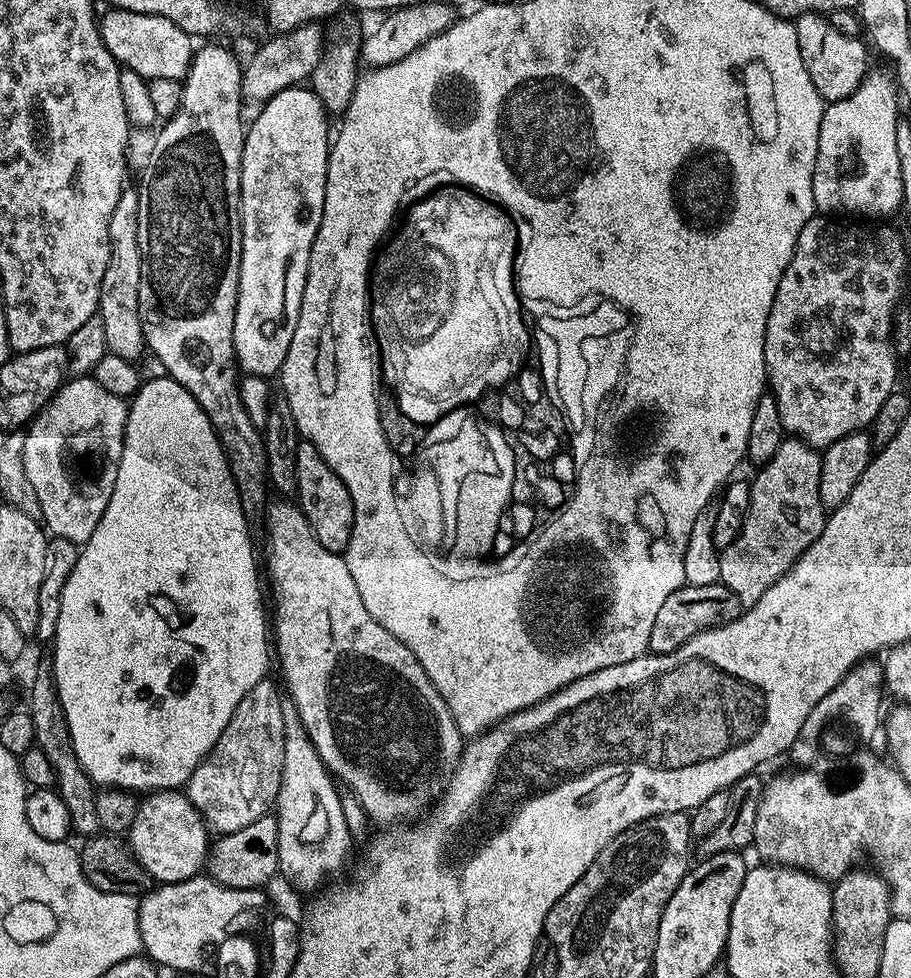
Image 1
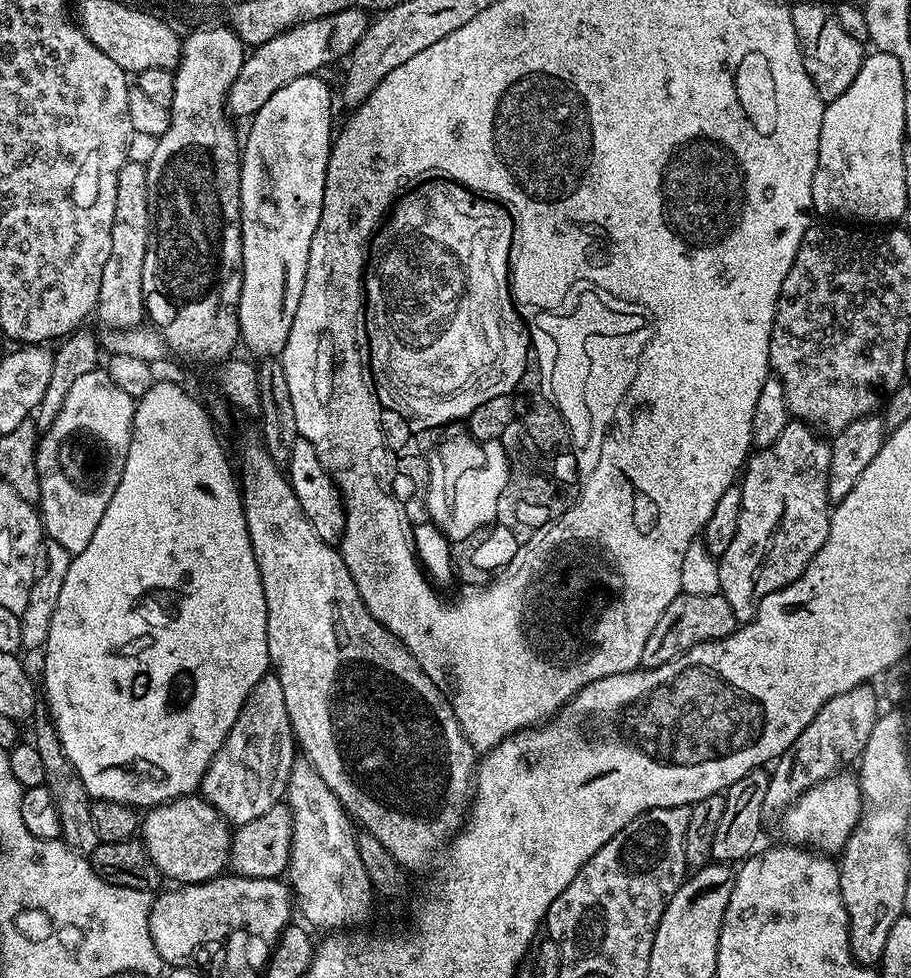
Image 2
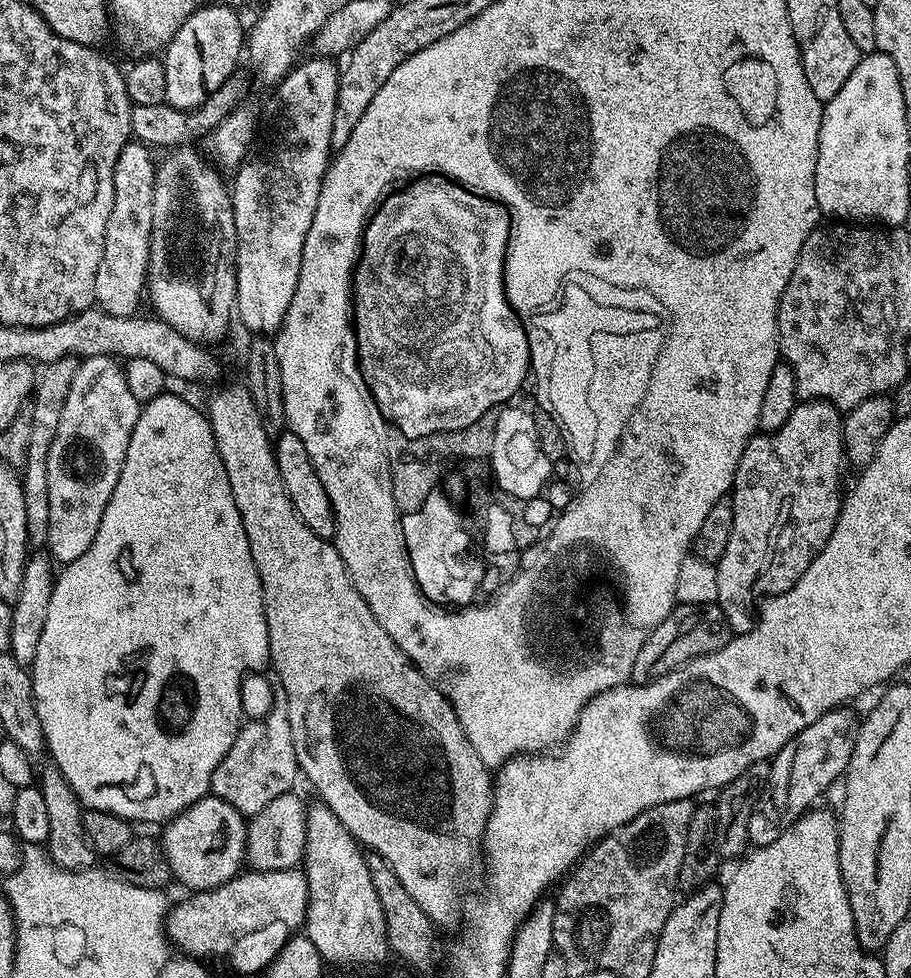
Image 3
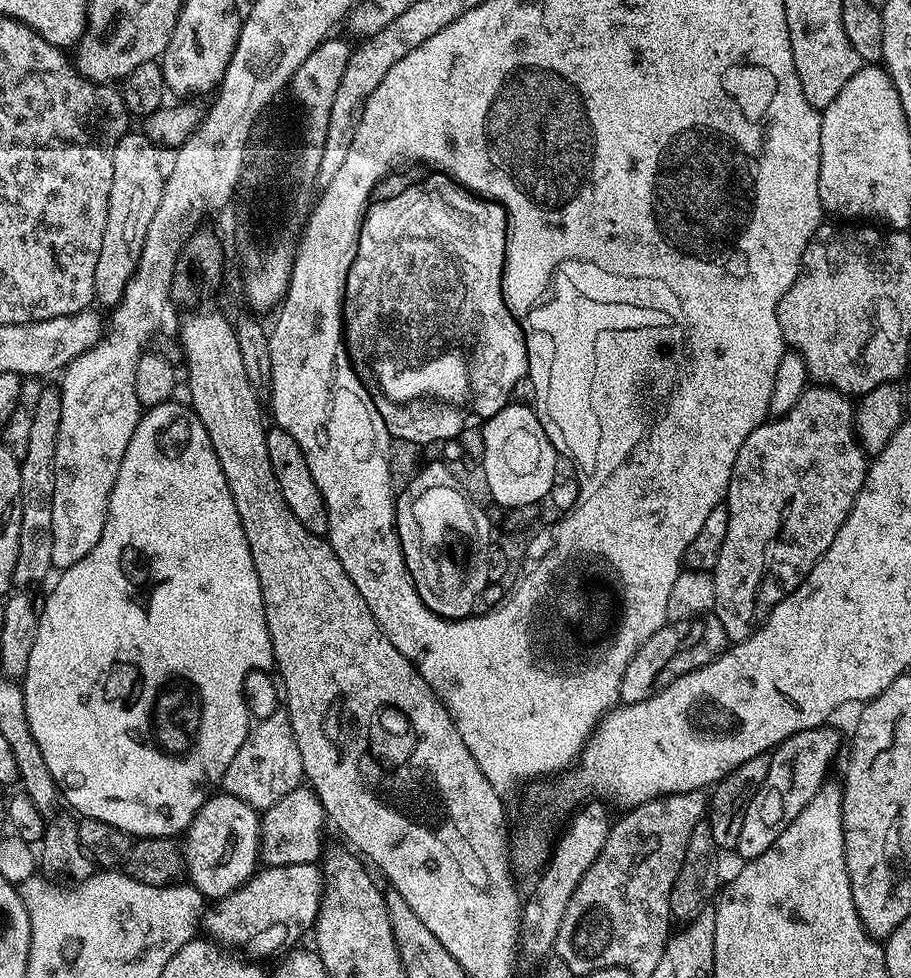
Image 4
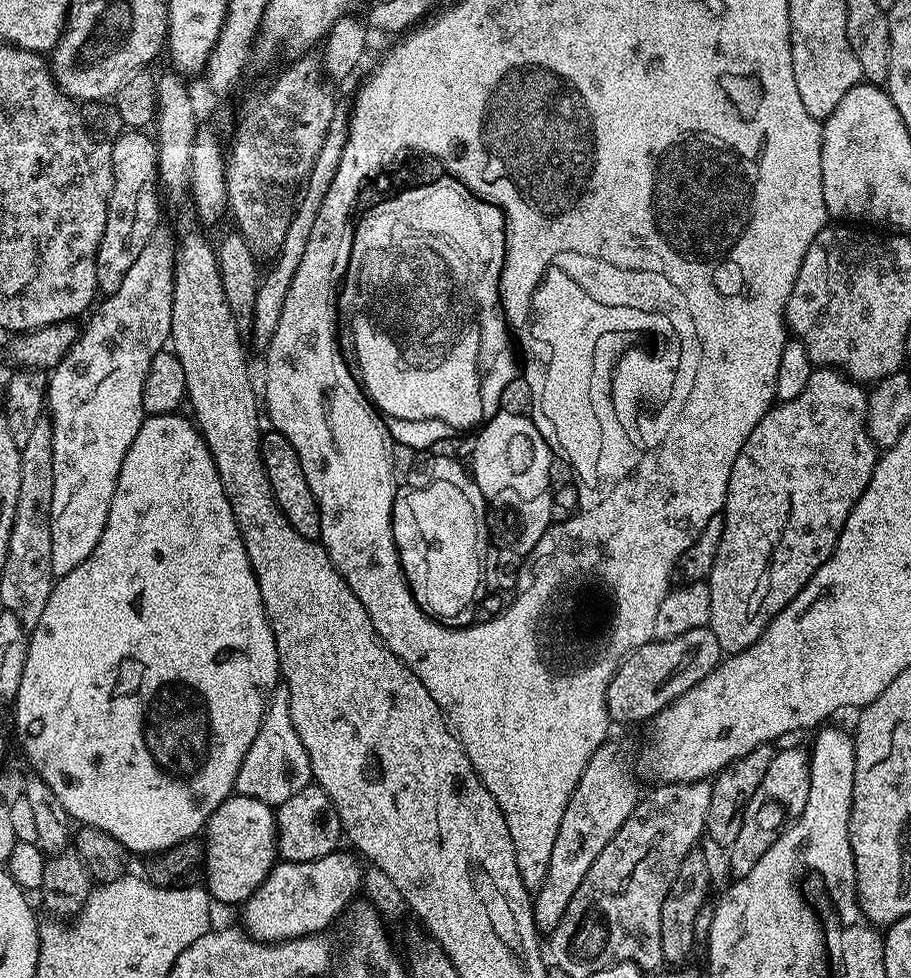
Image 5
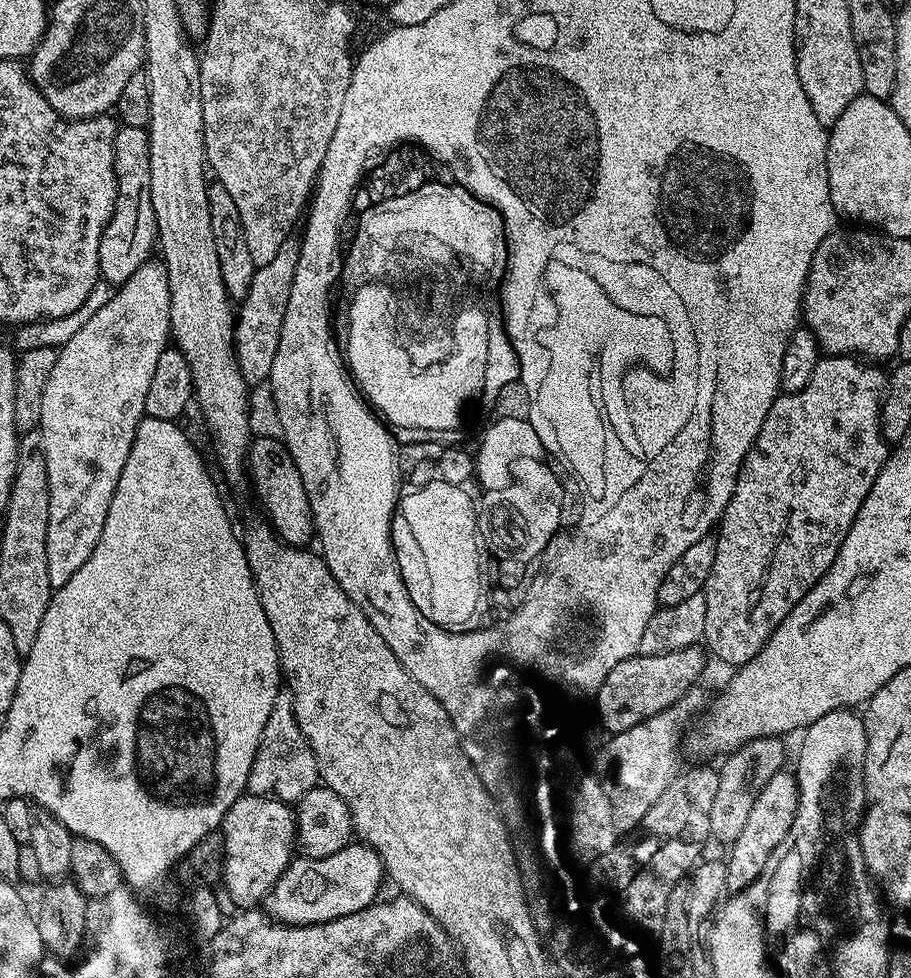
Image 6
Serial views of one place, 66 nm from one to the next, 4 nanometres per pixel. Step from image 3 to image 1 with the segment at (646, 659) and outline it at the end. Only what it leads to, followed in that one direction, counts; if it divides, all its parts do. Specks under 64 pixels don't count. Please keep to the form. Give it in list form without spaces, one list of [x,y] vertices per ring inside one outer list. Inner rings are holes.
[[[684,584],[666,598],[666,603],[658,610],[650,630],[650,642],[647,651],[652,654],[666,654],[678,650],[694,634],[704,632],[707,628],[717,628],[731,620],[737,620],[741,614],[738,598],[734,598],[734,590],[725,584],[710,584],[708,586],[690,586]]]

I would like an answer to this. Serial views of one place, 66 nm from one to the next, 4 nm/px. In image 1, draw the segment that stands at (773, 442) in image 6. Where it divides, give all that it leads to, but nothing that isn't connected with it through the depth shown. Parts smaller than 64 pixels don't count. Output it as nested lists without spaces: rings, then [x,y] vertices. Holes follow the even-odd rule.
[[[785,438],[774,458],[755,469],[756,477],[750,480],[750,510],[746,510],[742,530],[720,554],[720,583],[734,590],[741,609],[754,607],[822,534],[826,510],[818,498],[820,457],[821,453],[806,442]]]

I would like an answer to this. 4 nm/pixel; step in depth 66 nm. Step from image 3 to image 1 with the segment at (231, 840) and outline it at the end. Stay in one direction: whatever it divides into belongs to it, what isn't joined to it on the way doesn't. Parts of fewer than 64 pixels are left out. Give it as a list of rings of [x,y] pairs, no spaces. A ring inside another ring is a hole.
[[[183,791],[149,792],[140,800],[138,814],[134,814],[134,822],[126,833],[126,843],[153,881],[173,884],[205,871],[210,851],[208,836],[208,825]]]

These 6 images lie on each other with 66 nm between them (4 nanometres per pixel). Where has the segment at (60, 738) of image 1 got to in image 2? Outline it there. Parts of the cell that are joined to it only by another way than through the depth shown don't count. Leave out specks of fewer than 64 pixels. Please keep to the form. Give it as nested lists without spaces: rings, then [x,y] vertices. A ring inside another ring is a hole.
[[[37,707],[32,726],[32,732],[36,735],[34,743],[38,755],[42,758],[42,767],[46,769],[44,787],[50,790],[50,798],[54,798],[54,806],[58,808],[60,839],[78,853],[91,854],[101,844],[98,838],[98,830],[94,830],[94,818],[92,817],[94,801],[88,795],[86,786],[82,786],[82,778],[78,778],[74,766],[70,766],[70,762],[62,750],[58,730],[52,724],[52,717],[48,715],[47,707]]]

